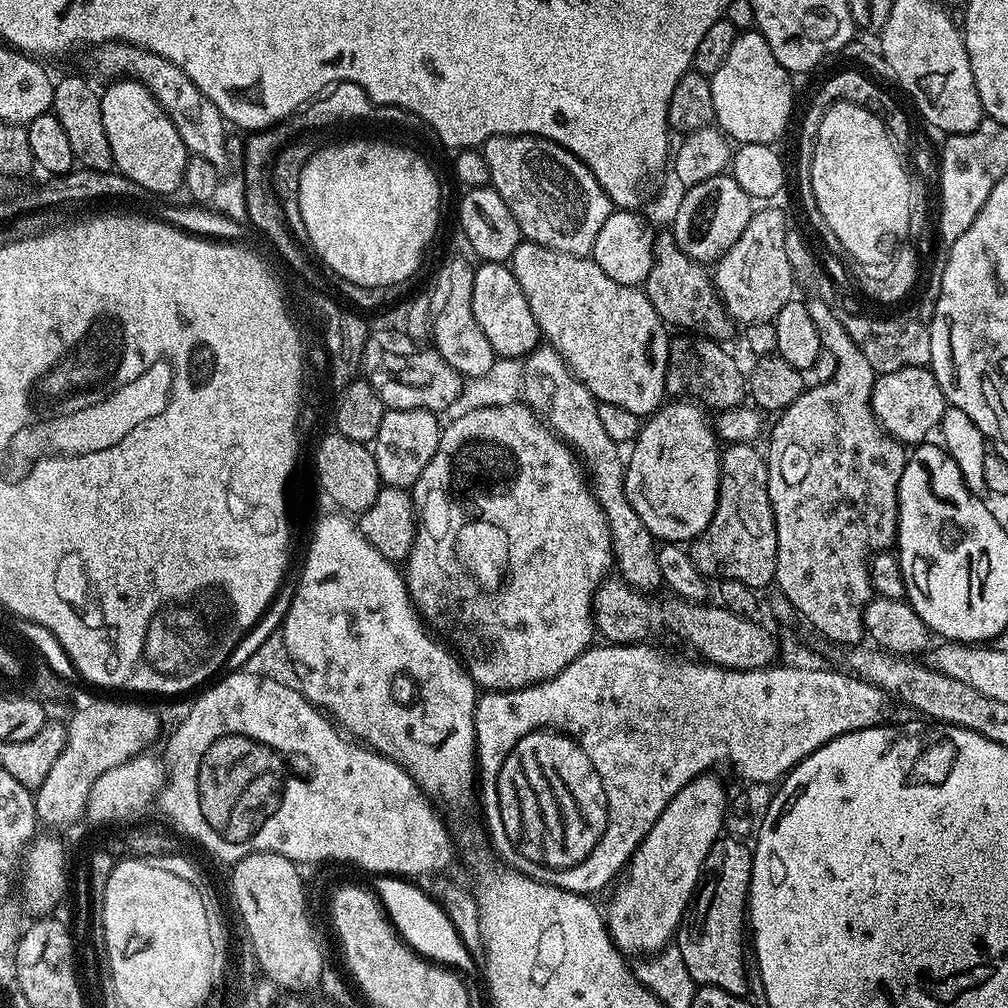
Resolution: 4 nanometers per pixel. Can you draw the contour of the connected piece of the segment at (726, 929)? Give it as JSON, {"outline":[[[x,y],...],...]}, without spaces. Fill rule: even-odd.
{"outline":[[[728,834],[715,840],[710,846],[710,854],[706,854],[706,862],[700,868],[700,883],[696,885],[692,901],[684,911],[680,925],[676,927],[674,947],[682,954],[682,962],[686,962],[686,970],[690,970],[690,978],[694,978],[697,985],[726,990],[735,996],[745,997],[748,972],[744,964],[746,901],[752,877],[752,848],[743,843],[745,843],[743,839]]]}

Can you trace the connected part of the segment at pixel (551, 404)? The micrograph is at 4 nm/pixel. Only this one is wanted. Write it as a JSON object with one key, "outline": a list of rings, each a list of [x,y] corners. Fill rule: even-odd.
{"outline":[[[542,344],[523,361],[521,393],[525,403],[543,418],[549,428],[576,453],[589,478],[592,496],[606,514],[610,526],[613,563],[619,577],[632,588],[652,592],[660,586],[661,572],[657,562],[656,539],[646,529],[638,512],[630,506],[625,494],[625,463],[616,445],[598,416],[598,401],[585,384],[568,368],[568,364],[551,345]]]}

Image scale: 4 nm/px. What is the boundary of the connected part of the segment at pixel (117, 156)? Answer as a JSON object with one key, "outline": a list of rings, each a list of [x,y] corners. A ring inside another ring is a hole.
{"outline":[[[117,78],[107,87],[100,92],[100,105],[102,126],[106,126],[115,171],[133,179],[148,194],[157,192],[160,196],[168,196],[171,192],[179,193],[190,153],[166,110],[162,110],[151,90],[138,80]]]}

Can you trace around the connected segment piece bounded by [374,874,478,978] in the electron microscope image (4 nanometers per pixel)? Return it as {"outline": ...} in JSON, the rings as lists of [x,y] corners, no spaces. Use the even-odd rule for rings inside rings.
{"outline":[[[382,874],[375,880],[377,882],[374,885],[374,891],[401,939],[405,940],[424,959],[447,966],[459,972],[461,977],[469,978],[468,976],[474,975],[475,972],[477,975],[477,957],[469,952],[465,943],[458,937],[454,924],[444,908],[433,897],[431,899],[422,889],[414,885],[417,883],[403,877]]]}

